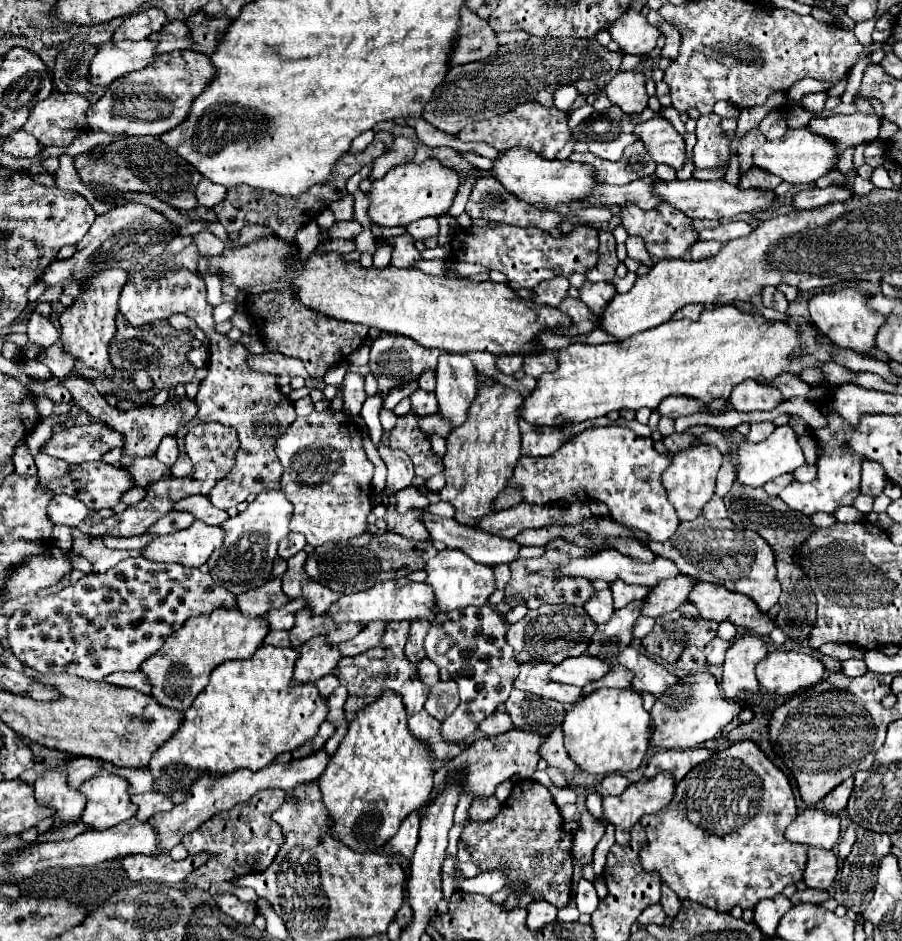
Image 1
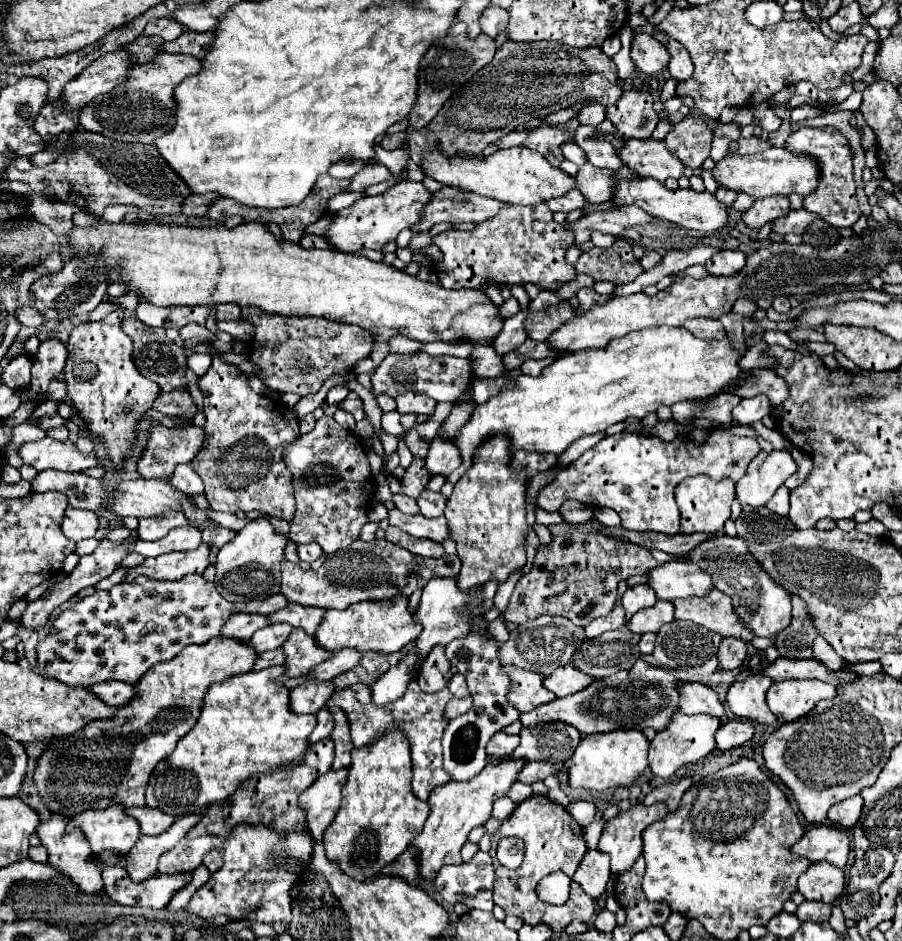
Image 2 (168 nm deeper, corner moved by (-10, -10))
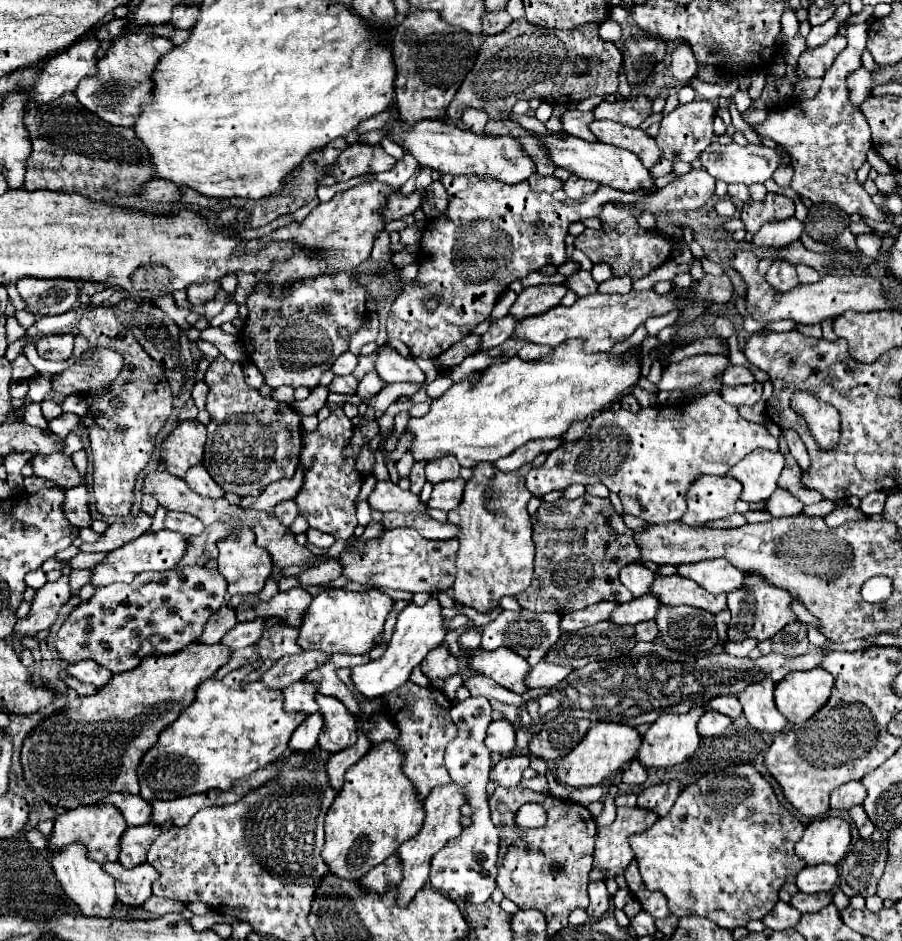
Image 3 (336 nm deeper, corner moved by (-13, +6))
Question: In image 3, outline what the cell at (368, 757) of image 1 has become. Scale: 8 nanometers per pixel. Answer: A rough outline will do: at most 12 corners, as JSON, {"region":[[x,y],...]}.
{"region":[[385,740],[325,816],[329,872],[359,880],[421,830],[425,810]]}

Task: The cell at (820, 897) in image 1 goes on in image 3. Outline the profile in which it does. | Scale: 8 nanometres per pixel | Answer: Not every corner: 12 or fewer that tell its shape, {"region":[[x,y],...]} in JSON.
{"region":[[797,892],[791,902],[801,914],[831,904],[829,892]]}

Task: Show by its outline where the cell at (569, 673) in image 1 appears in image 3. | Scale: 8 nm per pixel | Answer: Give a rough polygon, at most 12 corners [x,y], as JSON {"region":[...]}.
{"region":[[535,664],[525,676],[525,686],[553,688],[567,678],[569,668]]}

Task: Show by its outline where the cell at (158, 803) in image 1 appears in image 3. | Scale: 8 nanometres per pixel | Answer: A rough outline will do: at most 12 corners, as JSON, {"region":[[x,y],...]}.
{"region":[[109,794],[97,804],[111,804],[127,826],[141,826],[151,816],[149,802],[135,794]]}

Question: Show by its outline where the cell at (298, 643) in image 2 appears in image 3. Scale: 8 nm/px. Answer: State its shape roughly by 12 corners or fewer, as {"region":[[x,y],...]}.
{"region":[[265,624],[259,660],[297,654],[297,628]]}

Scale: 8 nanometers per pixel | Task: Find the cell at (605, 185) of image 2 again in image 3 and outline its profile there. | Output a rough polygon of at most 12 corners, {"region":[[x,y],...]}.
{"region":[[569,176],[565,194],[579,200],[583,194],[593,194],[599,184],[579,176]]}

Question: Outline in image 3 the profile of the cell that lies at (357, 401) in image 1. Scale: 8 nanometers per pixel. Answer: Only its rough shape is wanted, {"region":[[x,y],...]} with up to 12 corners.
{"region":[[335,376],[327,388],[337,394],[353,394],[357,380]]}

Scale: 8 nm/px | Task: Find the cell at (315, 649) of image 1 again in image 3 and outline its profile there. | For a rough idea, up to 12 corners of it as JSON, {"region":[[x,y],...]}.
{"region":[[299,680],[283,692],[285,712],[317,712],[317,684]]}

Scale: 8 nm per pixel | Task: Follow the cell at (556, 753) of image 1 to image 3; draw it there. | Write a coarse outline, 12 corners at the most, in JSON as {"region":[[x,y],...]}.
{"region":[[507,756],[493,770],[497,786],[513,788],[529,767],[529,756]]}

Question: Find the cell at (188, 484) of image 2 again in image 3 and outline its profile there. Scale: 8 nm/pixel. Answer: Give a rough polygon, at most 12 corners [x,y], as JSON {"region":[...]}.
{"region":[[201,464],[187,472],[185,482],[207,498],[223,498],[223,488]]}

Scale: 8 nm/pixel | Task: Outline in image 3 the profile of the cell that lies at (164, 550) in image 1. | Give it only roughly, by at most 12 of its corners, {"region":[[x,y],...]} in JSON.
{"region":[[145,532],[91,568],[95,588],[171,570],[185,536]]}

